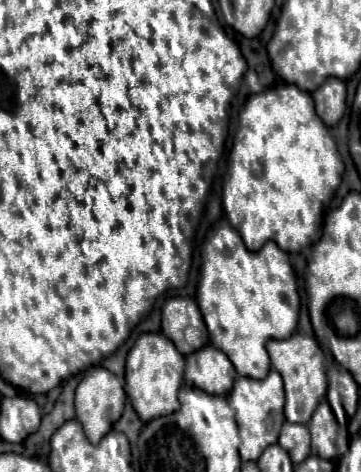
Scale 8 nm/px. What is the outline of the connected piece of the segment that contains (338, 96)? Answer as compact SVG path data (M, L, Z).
M329 78L319 90L313 92L315 110L327 126L335 126L345 112L345 82Z

